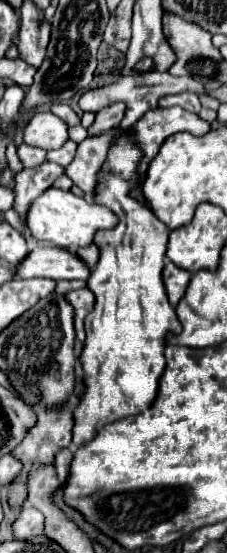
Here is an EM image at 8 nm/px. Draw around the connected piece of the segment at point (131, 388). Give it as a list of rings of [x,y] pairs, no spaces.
[[[120,128],[98,172],[100,180],[94,196],[94,202],[116,212],[120,222],[114,230],[98,232],[94,240],[100,246],[100,260],[88,278],[88,288],[96,296],[96,306],[86,316],[86,340],[80,354],[84,398],[80,398],[74,410],[72,444],[76,448],[90,442],[98,426],[136,416],[152,406],[158,380],[166,366],[164,336],[172,330],[180,332],[180,322],[168,302],[162,282],[168,228],[146,204],[128,196],[138,184],[138,160],[140,150],[130,142],[126,130]]]

